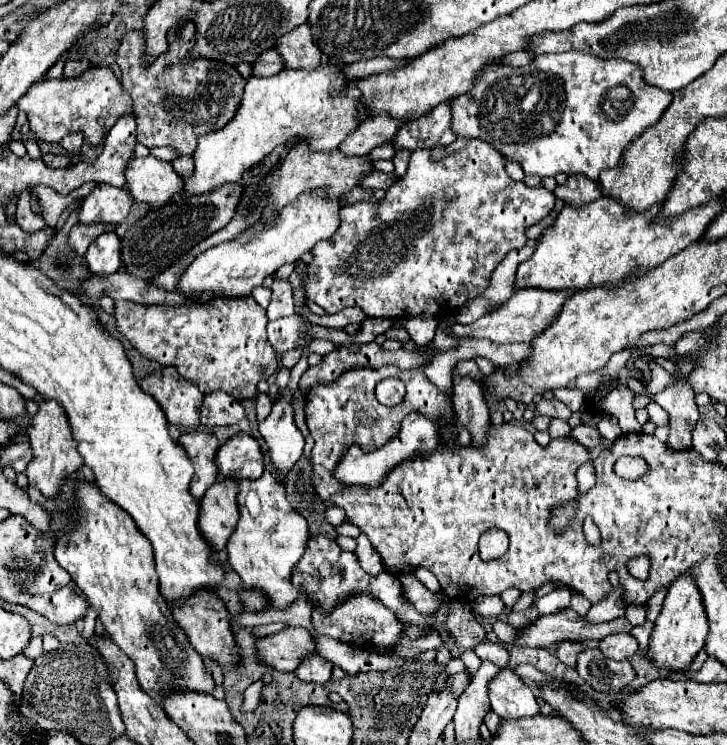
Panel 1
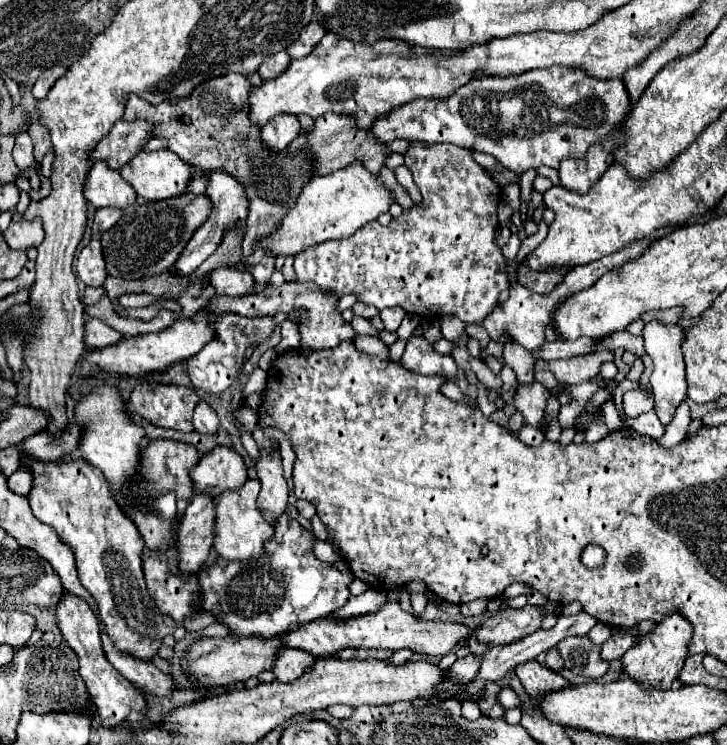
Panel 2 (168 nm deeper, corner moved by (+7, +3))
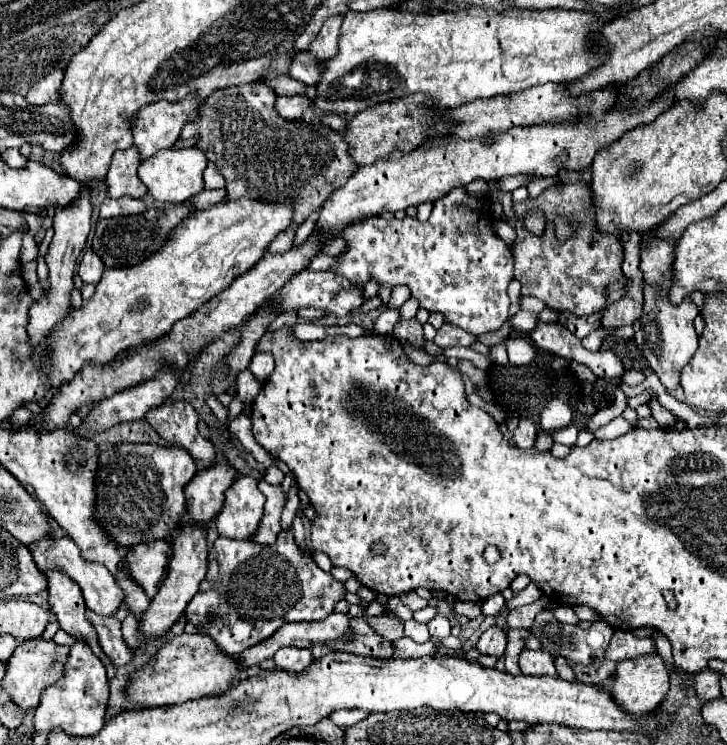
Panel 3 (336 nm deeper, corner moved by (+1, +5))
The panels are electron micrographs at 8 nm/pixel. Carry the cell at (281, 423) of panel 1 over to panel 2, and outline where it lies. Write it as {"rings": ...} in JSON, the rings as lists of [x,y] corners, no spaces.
{"rings":[[[274,451],[272,455],[262,453],[256,471],[262,483],[262,491],[258,495],[260,513],[264,515],[264,519],[268,519],[268,523],[276,523],[278,517],[284,513],[288,499],[288,485],[286,479],[282,477],[280,453],[278,451]]]}

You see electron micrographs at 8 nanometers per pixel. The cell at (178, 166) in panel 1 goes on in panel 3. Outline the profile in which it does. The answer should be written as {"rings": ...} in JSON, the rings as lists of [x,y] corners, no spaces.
{"rings":[[[204,189],[197,195],[195,195],[190,202],[194,205],[196,210],[208,209],[211,206],[222,202],[227,195],[226,189],[207,190]]]}

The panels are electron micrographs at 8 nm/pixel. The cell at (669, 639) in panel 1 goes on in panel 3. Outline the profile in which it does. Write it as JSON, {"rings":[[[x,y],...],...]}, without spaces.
{"rings":[[[658,653],[626,659],[616,665],[616,675],[614,675],[614,683],[612,683],[610,693],[616,697],[618,705],[622,705],[632,715],[642,715],[642,713],[654,711],[664,701],[664,697],[668,693],[670,673],[672,673],[670,667],[666,665],[666,661]]]}

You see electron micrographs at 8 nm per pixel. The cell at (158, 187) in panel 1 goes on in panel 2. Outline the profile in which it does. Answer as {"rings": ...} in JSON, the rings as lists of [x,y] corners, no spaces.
{"rings":[[[162,149],[162,151],[142,151],[138,153],[130,163],[126,163],[120,173],[122,177],[134,187],[134,191],[148,199],[148,201],[160,201],[160,199],[168,199],[168,197],[176,197],[182,195],[186,191],[186,185],[190,181],[190,165],[184,163],[176,153]]]}

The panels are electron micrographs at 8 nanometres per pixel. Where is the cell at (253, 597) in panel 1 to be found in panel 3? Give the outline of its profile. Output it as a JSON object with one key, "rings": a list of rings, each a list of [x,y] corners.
{"rings":[[[292,529],[280,531],[272,545],[260,545],[256,541],[238,541],[218,537],[208,553],[208,573],[200,583],[200,591],[188,603],[184,615],[202,633],[210,633],[218,647],[232,657],[244,649],[262,643],[276,633],[288,621],[320,621],[320,619],[298,619],[298,617],[328,617],[334,605],[344,599],[344,583],[336,581],[330,573],[322,571],[308,549],[300,549],[294,541]]]}

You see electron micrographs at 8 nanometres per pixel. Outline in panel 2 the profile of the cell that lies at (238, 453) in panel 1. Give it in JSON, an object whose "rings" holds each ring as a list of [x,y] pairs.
{"rings":[[[216,447],[192,469],[194,493],[208,493],[210,497],[218,497],[226,489],[242,487],[246,479],[244,459],[228,447]]]}

